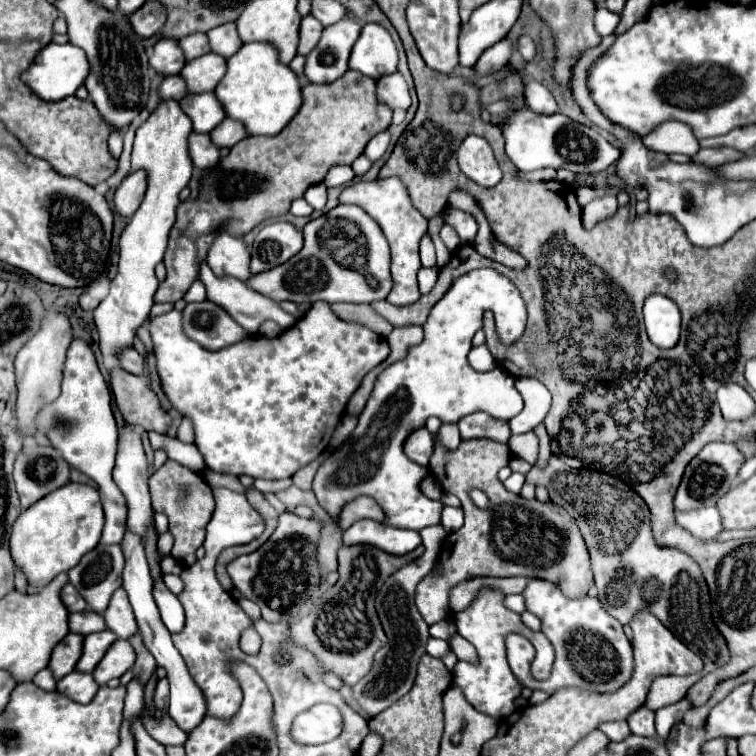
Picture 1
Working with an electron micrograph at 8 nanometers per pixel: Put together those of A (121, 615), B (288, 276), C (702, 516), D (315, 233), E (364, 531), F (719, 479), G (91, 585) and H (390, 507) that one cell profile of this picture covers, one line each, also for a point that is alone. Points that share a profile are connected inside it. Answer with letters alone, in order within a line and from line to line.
A
B D
C
E
F
G
H

